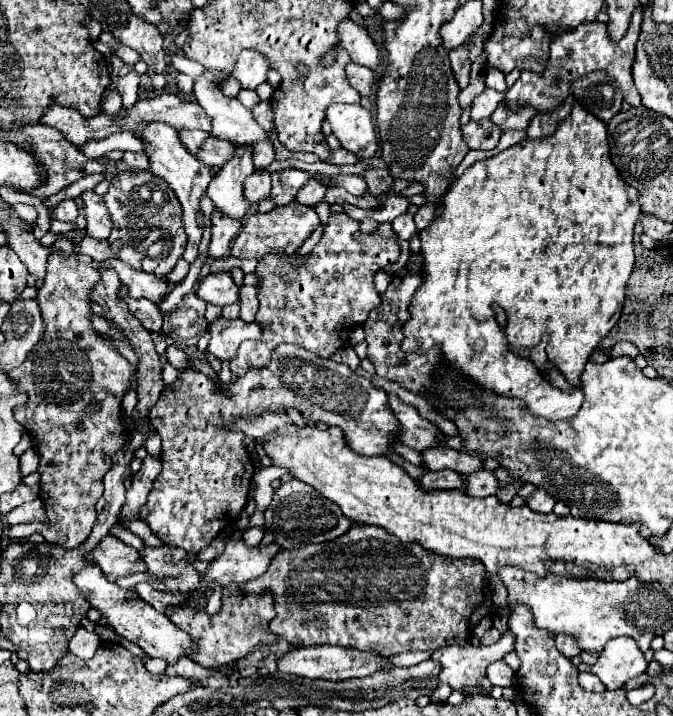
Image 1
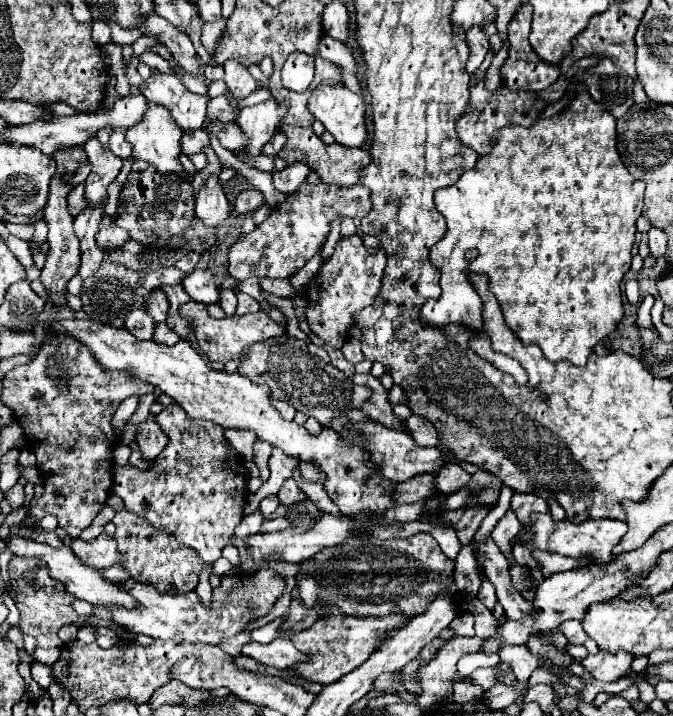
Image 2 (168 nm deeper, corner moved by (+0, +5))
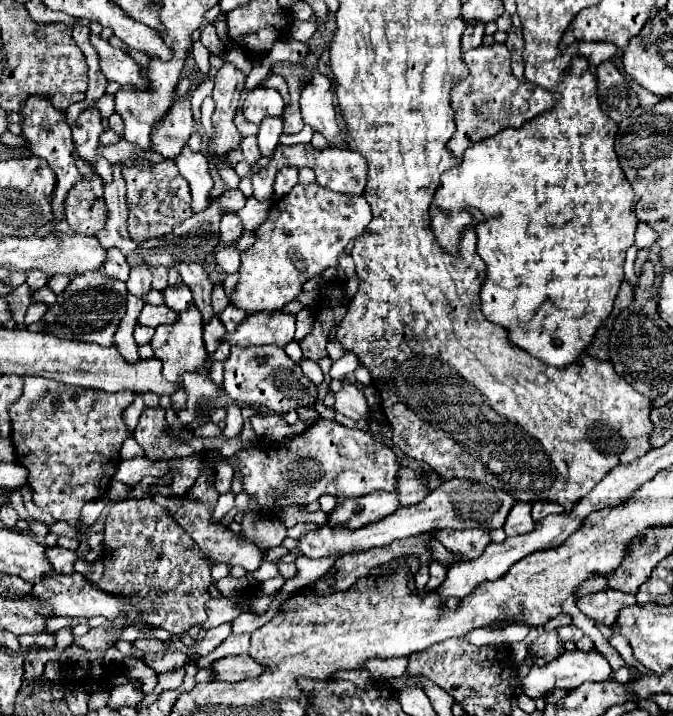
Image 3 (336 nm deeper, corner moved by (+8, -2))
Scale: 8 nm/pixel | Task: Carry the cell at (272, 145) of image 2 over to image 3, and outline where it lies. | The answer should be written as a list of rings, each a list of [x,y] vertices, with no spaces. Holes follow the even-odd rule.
[[[268,116],[262,120],[258,130],[258,146],[262,156],[270,158],[278,146],[278,138],[284,132],[284,118],[282,116]]]

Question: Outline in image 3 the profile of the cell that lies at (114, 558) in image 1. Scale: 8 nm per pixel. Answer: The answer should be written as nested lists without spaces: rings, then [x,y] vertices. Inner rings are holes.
[[[52,546],[52,548],[46,548],[44,554],[56,572],[74,572],[76,552],[60,548],[60,546]]]

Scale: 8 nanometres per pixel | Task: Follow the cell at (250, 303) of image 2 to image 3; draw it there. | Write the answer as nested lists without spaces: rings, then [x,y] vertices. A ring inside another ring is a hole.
[[[228,304],[220,314],[218,314],[218,318],[220,318],[220,322],[226,326],[226,332],[234,332],[236,330],[236,326],[246,318],[244,316],[244,312],[240,312],[238,308],[232,308],[232,304]]]

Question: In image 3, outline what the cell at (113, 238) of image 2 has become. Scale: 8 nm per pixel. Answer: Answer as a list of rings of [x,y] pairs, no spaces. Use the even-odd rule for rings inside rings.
[[[110,248],[108,250],[108,264],[104,264],[104,268],[100,268],[100,272],[126,282],[128,274],[130,274],[130,264],[126,262],[124,254],[118,248]]]

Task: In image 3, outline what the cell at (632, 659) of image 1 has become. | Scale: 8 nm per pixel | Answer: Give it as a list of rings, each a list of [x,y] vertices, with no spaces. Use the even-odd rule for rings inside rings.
[[[572,650],[572,652],[562,652],[558,658],[554,658],[552,662],[546,662],[544,666],[532,666],[530,674],[526,678],[522,678],[522,692],[530,698],[546,698],[548,694],[552,694],[554,690],[574,690],[584,682],[602,682],[608,680],[612,674],[612,668],[608,664],[608,660],[604,656],[600,656],[596,650],[592,652],[580,652],[580,650]]]

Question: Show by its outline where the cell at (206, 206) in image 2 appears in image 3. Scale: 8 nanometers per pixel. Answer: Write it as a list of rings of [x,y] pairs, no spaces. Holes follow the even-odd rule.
[[[188,146],[176,156],[180,174],[188,180],[192,190],[192,210],[200,212],[208,208],[208,192],[212,190],[212,178],[208,176],[208,160],[202,152],[194,152]]]

